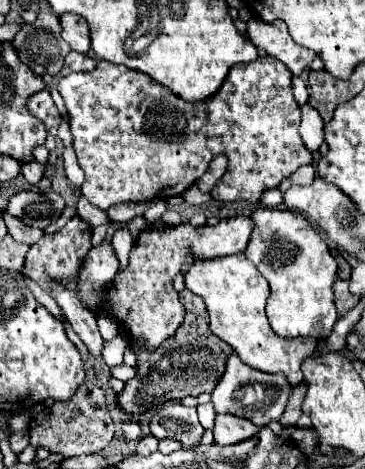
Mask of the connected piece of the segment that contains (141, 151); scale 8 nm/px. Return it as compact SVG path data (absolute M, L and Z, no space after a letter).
M264 55L254 63L234 65L222 87L212 97L194 103L176 97L146 73L136 73L136 69L112 65L110 61L98 61L94 71L62 77L58 81L58 91L66 101L74 151L86 173L82 195L100 209L108 209L124 201L140 203L182 195L204 175L216 155L228 157L228 169L212 189L212 197L220 201L246 199L256 203L262 191L278 187L278 183L290 177L298 167L314 161L298 133L300 107L292 95L292 73L288 73L288 67L282 61L276 61L270 55Z

